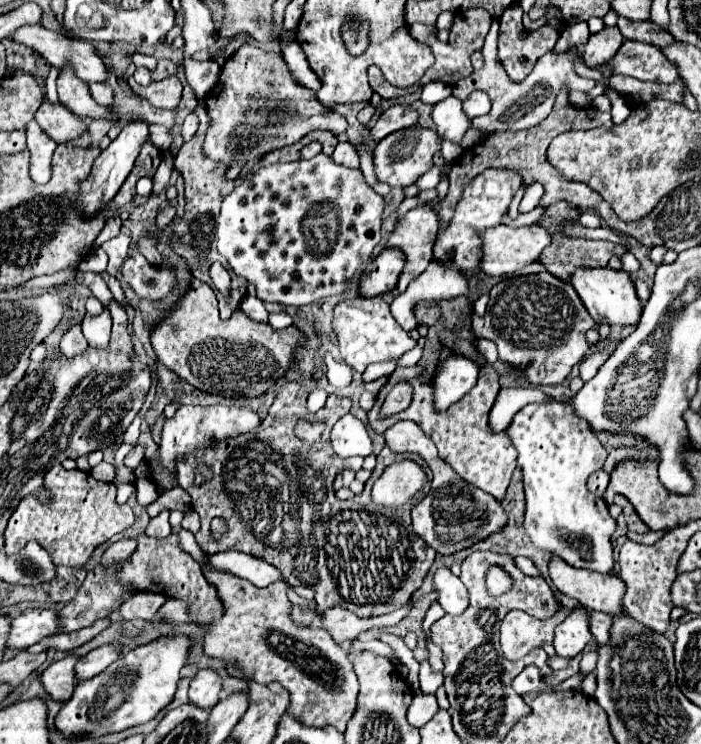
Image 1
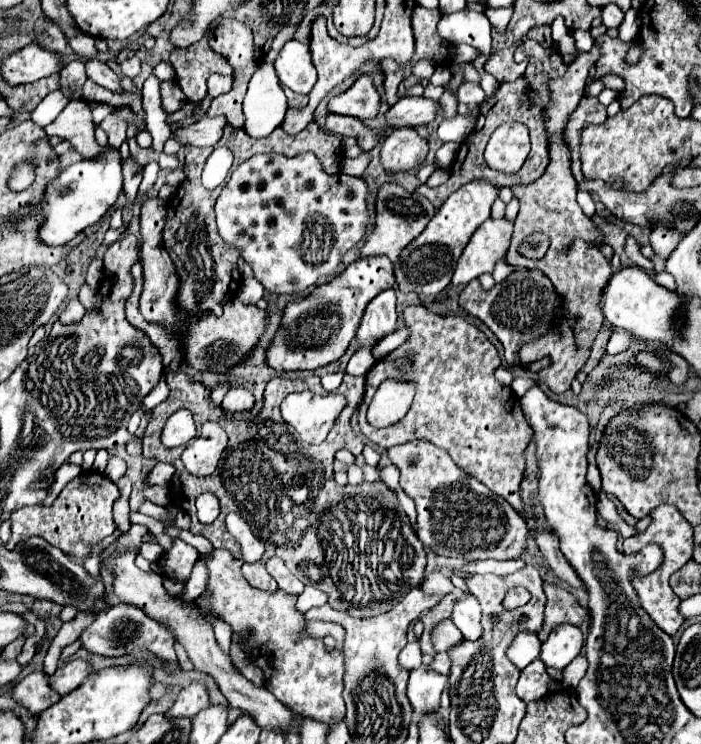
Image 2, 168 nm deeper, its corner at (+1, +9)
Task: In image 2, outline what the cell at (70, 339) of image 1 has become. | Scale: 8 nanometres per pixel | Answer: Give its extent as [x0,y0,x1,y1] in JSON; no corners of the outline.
[59,298,85,324]

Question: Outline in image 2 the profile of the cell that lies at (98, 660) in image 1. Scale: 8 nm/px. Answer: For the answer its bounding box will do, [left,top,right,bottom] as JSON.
[49,658,91,696]

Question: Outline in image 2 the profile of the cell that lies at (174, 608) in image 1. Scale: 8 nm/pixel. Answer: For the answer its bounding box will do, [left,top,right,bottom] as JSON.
[201,550,345,724]

